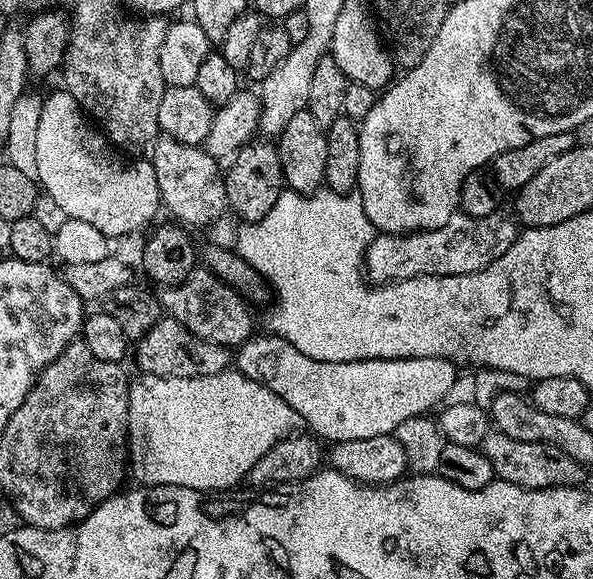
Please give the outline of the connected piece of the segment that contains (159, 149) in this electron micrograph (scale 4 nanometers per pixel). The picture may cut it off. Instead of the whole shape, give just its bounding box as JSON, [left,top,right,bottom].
[151,137,227,228]

